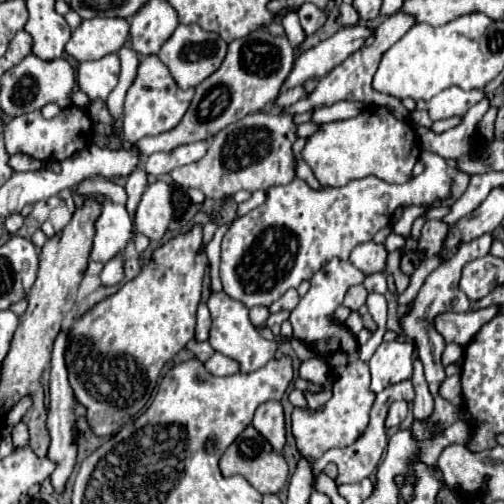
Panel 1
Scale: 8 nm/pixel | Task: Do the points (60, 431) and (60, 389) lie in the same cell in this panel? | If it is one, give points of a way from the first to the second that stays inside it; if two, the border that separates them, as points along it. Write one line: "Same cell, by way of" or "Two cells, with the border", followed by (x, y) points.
Same cell, by way of (61, 410)

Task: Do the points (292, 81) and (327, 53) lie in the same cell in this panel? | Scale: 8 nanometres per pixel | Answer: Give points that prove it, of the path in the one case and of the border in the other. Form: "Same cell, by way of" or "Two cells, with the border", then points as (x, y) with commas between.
Same cell, by way of (311, 65)

